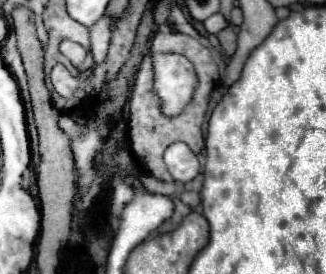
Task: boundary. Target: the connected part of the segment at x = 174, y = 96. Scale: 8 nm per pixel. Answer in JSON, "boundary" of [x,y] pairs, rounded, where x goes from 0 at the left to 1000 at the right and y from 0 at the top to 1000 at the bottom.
{"boundary":[[[466,193],[466,245],[472,347],[485,347],[497,420],[552,420],[607,318],[595,237],[552,193]]]}

